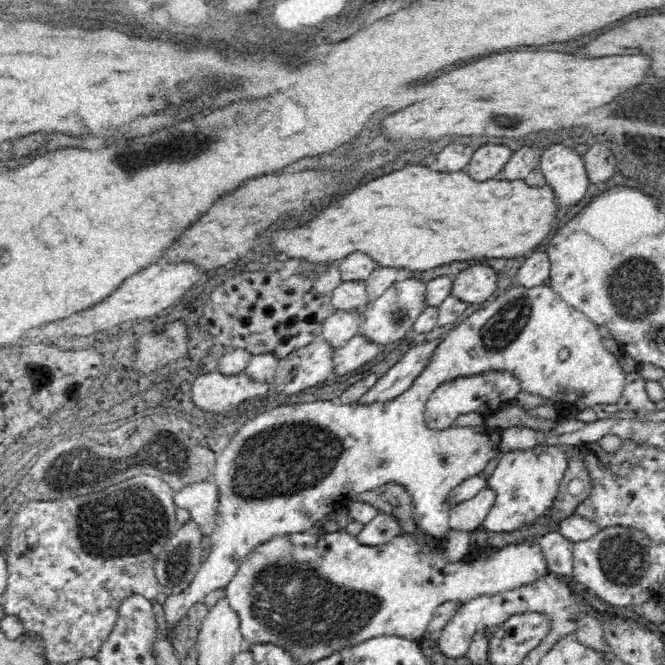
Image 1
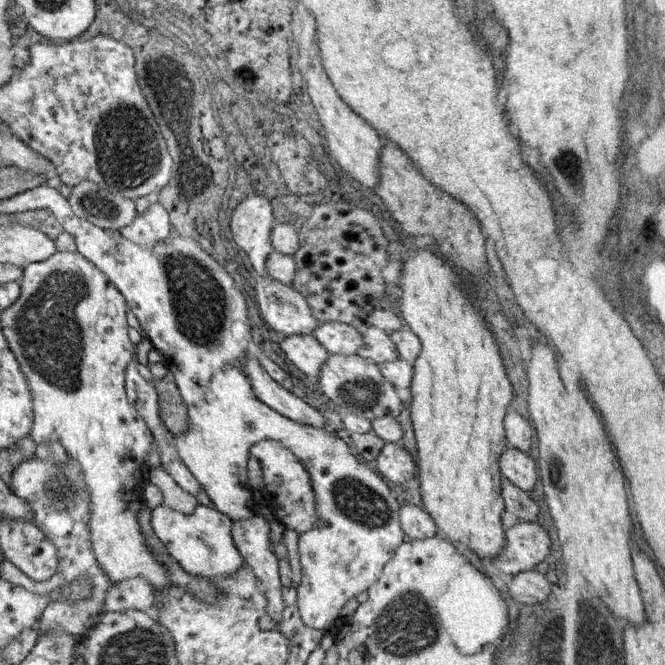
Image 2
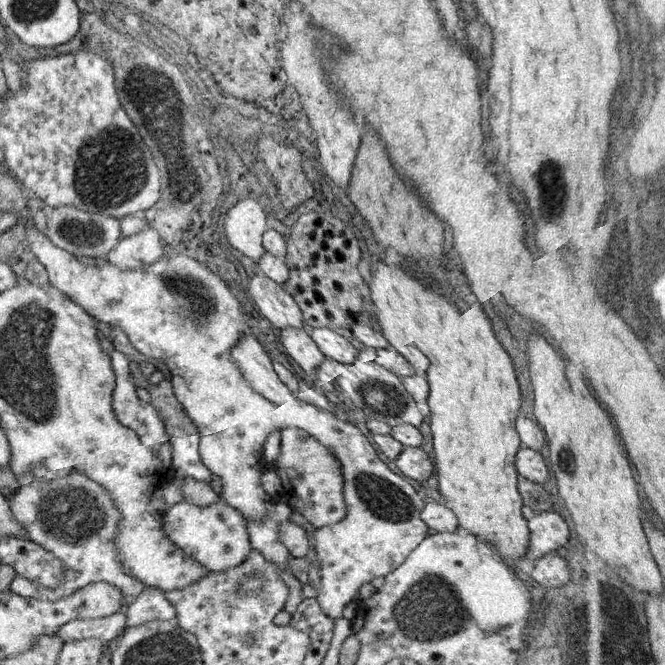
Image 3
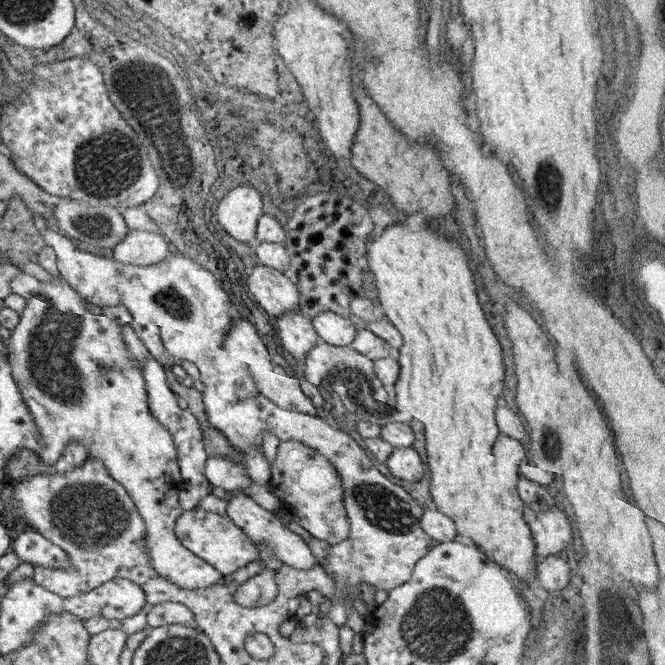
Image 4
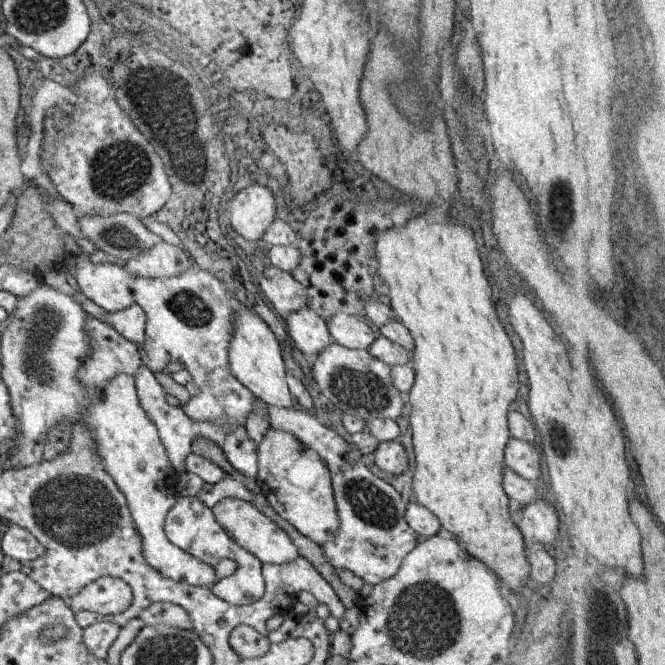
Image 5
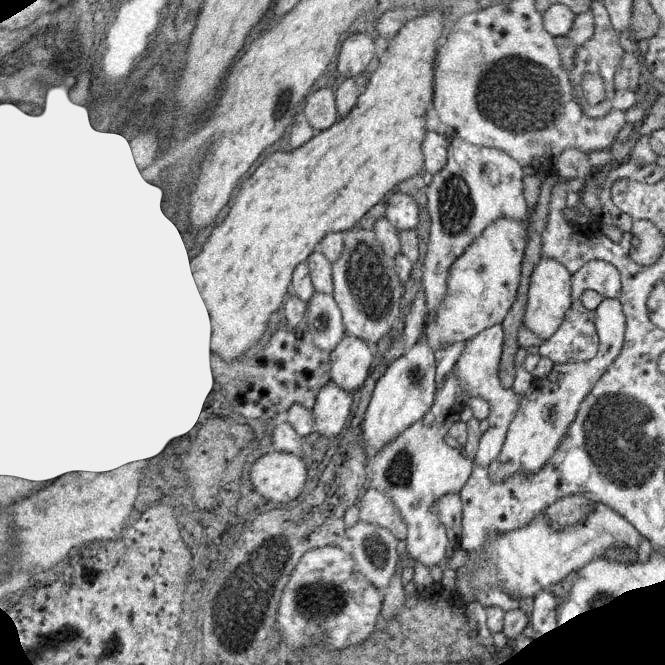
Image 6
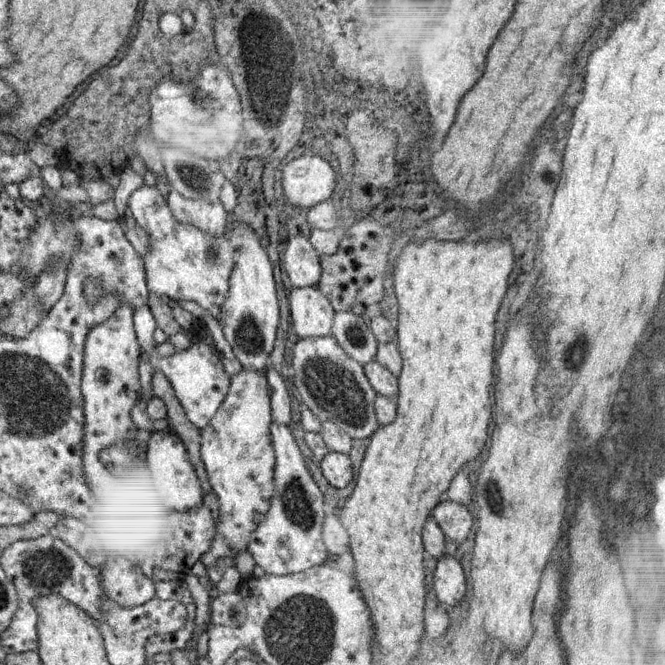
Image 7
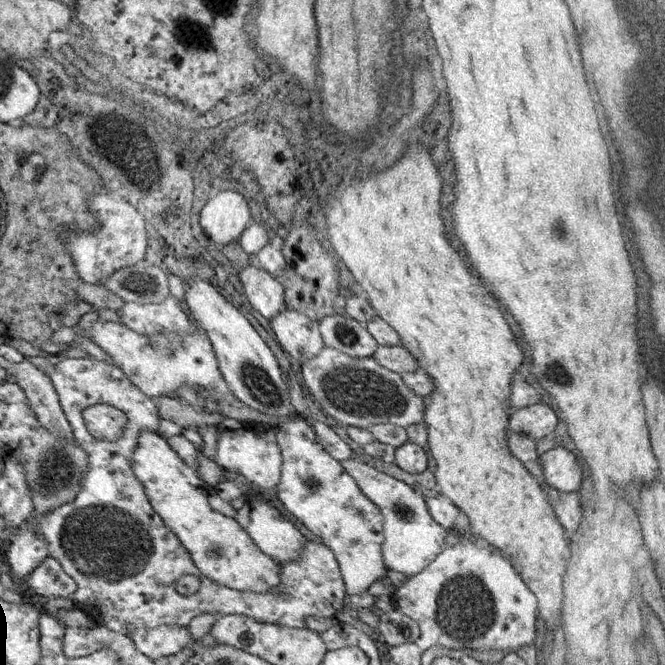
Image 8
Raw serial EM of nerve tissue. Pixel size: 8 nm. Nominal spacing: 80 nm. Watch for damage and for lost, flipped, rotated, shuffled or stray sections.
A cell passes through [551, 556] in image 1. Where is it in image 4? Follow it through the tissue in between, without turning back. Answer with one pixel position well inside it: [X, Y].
[165, 614]

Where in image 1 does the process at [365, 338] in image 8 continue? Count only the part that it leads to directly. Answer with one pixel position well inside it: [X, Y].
[342, 325]

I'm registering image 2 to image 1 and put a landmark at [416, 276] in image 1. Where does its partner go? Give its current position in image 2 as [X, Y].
[402, 406]

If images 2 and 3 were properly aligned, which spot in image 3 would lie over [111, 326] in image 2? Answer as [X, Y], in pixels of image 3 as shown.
[91, 352]

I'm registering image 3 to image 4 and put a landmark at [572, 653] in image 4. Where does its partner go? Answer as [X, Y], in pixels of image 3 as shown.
[574, 648]

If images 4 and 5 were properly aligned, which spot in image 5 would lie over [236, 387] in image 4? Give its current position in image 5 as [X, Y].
[223, 382]

